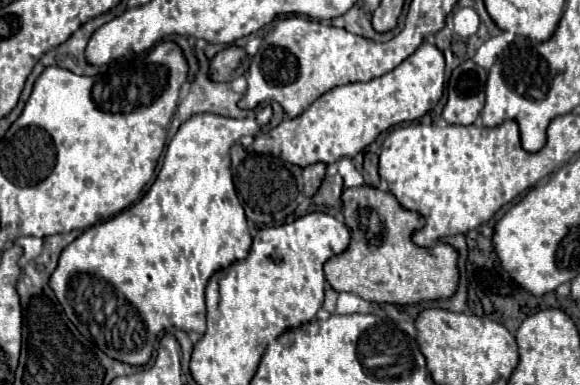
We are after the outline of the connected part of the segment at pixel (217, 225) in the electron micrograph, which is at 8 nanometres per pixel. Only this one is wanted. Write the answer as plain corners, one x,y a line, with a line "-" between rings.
201,113
187,119
169,141
163,167
143,199
117,213
113,219
89,227
63,249
59,265
49,279
49,287
69,321
107,357
141,367
151,359
153,339
159,331
177,327
185,333
205,333
207,281
215,271
247,257
251,249
247,219
237,199
229,169
229,149
231,145
243,144
244,136
255,137
259,131
260,127
253,118
231,119

